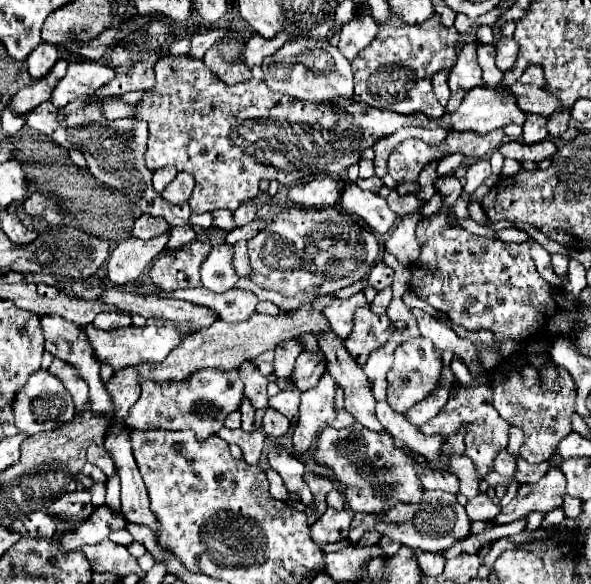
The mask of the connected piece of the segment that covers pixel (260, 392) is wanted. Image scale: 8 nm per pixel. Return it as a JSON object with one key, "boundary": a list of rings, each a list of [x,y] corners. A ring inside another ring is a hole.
{"boundary":[[[244,362],[238,374],[246,386],[244,394],[252,400],[254,408],[268,408],[268,394],[266,394],[268,380],[258,372],[258,368],[254,368],[252,362]]]}

